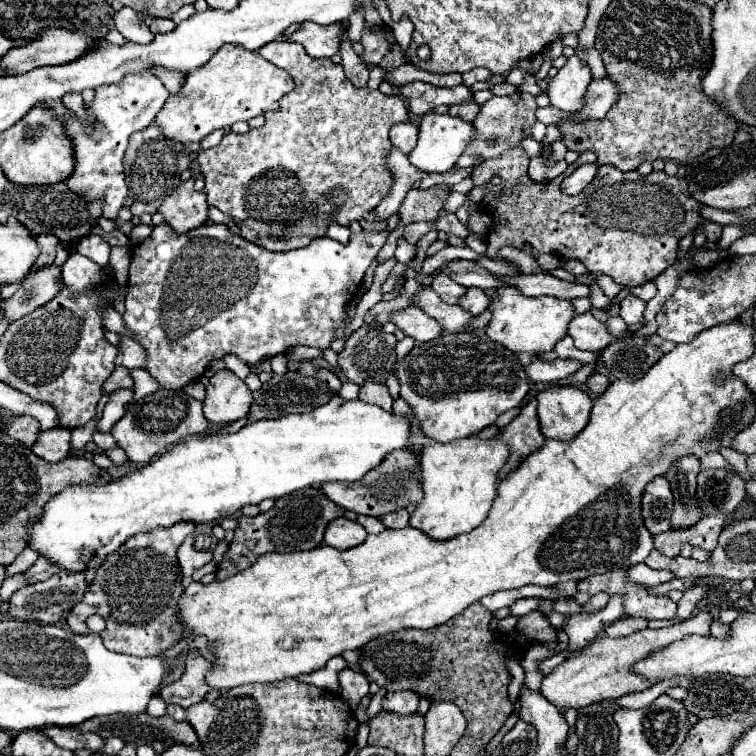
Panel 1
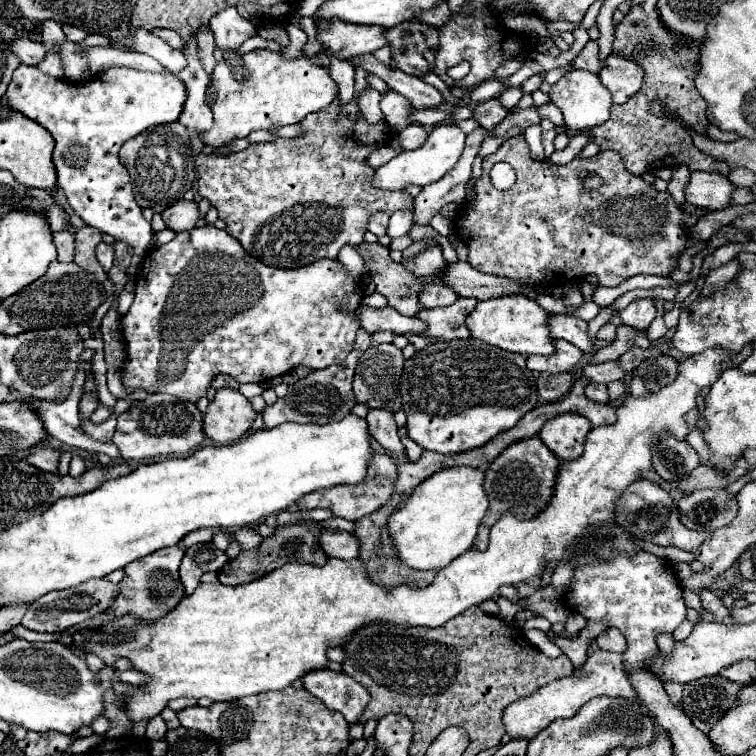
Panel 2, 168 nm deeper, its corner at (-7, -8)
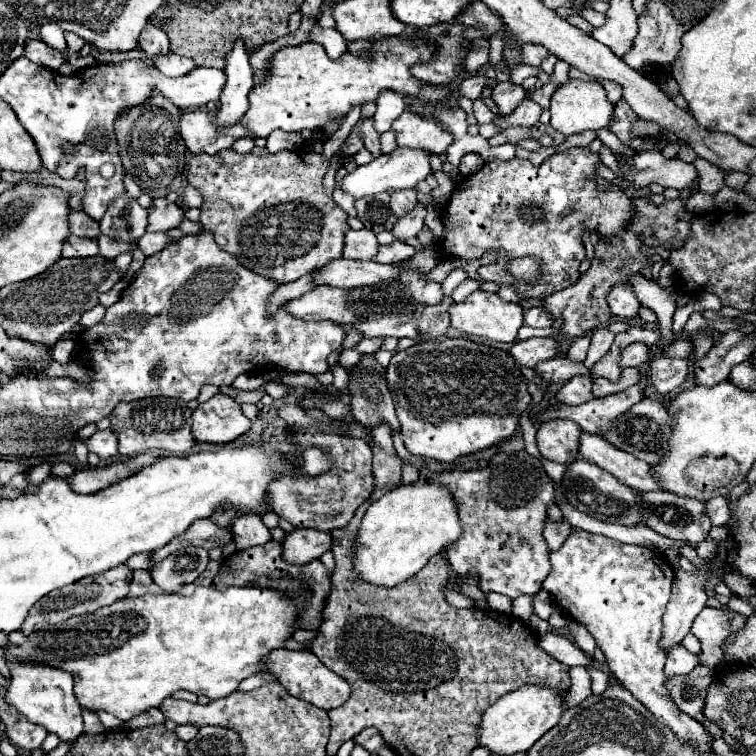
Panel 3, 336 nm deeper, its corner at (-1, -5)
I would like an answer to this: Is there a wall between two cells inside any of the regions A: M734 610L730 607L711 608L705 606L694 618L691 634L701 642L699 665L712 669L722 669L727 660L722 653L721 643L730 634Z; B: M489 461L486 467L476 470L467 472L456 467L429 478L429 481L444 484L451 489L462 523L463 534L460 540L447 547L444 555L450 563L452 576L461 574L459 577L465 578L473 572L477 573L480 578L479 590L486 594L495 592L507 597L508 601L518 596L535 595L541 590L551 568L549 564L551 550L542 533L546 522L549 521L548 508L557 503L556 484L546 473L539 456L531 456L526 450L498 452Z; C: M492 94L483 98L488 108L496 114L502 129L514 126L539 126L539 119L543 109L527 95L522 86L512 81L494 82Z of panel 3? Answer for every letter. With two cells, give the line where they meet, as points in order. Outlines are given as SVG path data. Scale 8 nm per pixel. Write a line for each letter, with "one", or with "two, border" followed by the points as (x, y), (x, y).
A: one
B: one
C: two, border (527, 96), (511, 112), (505, 115), (502, 115), (497, 110), (489, 97)

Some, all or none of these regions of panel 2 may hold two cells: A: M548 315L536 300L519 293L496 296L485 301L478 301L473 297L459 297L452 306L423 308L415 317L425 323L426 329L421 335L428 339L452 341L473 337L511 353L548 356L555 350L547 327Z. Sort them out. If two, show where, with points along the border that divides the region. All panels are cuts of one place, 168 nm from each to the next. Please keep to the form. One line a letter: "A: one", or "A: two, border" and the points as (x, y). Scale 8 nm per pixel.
A: two, border (478, 301), (464, 319), (465, 326), (471, 336)

